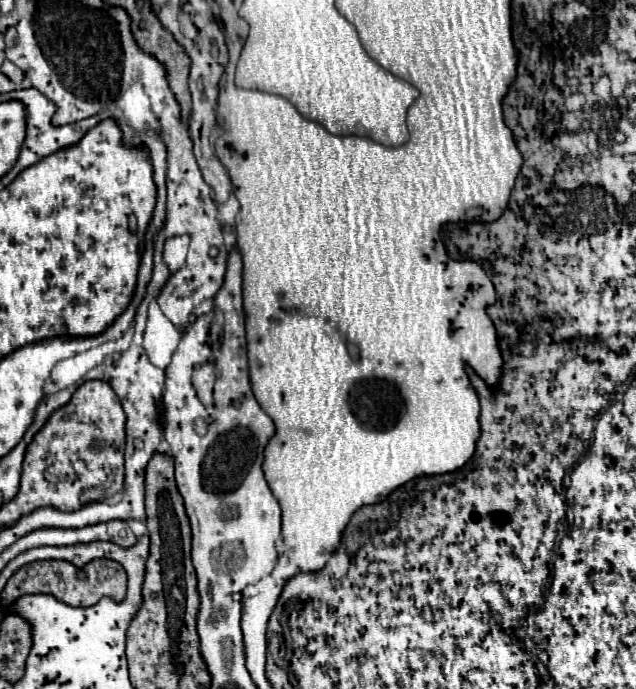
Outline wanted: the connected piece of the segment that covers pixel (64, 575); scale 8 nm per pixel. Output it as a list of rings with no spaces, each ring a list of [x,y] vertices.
[[[44,560],[34,562],[28,566],[22,566],[6,584],[2,592],[2,600],[6,604],[14,602],[16,598],[24,594],[52,594],[58,600],[70,604],[70,606],[92,606],[102,596],[110,596],[116,602],[122,602],[126,596],[126,584],[124,584],[124,568],[118,566],[114,560],[92,560],[84,570],[78,572],[76,566],[64,560]]]

